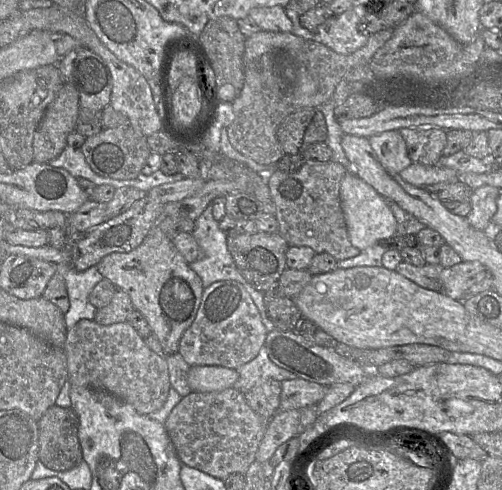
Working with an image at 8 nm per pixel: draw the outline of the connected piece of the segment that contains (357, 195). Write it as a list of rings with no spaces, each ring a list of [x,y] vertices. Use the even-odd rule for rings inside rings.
[[[346,173],[341,180],[340,205],[349,240],[360,251],[395,235],[397,222],[386,199],[357,175]]]

